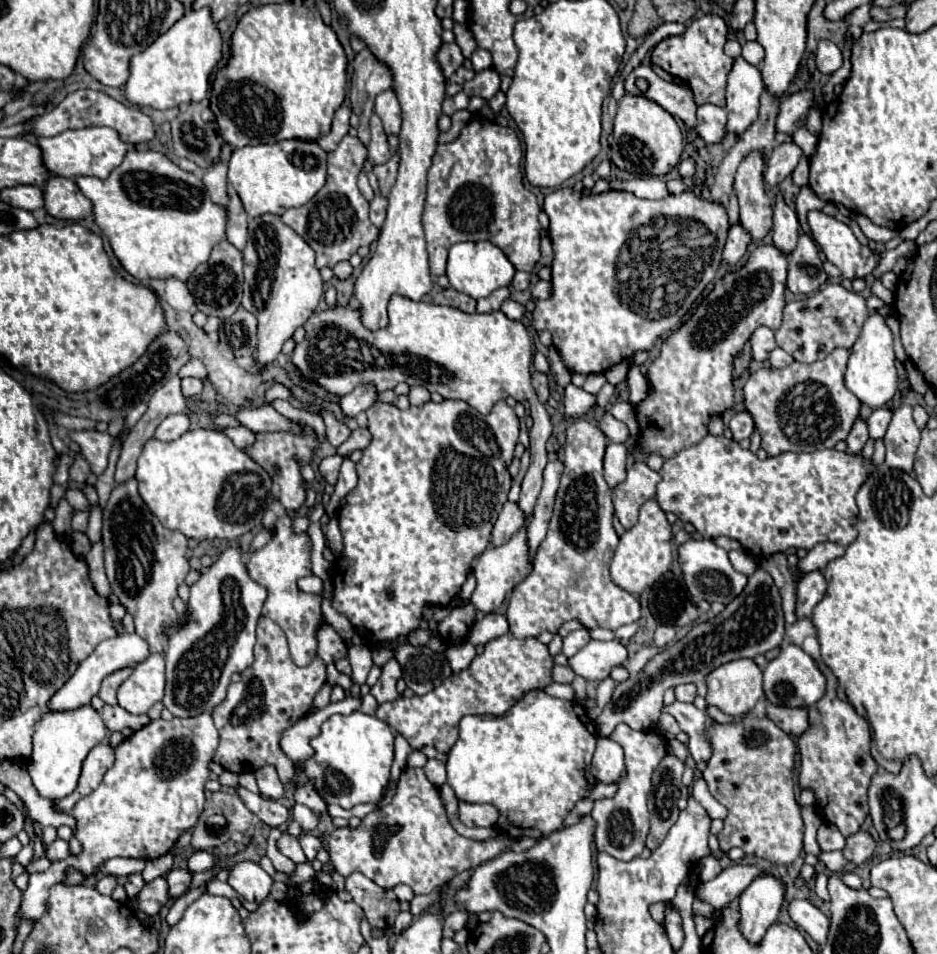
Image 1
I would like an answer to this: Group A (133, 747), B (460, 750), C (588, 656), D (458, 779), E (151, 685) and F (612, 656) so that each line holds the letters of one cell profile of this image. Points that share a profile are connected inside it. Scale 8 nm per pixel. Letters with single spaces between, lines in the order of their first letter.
A
B D
C F
E

